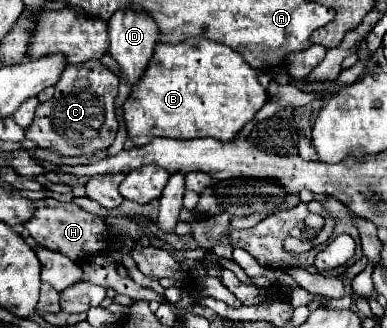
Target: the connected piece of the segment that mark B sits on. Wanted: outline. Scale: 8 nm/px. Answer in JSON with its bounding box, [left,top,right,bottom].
[124,39,268,147]

